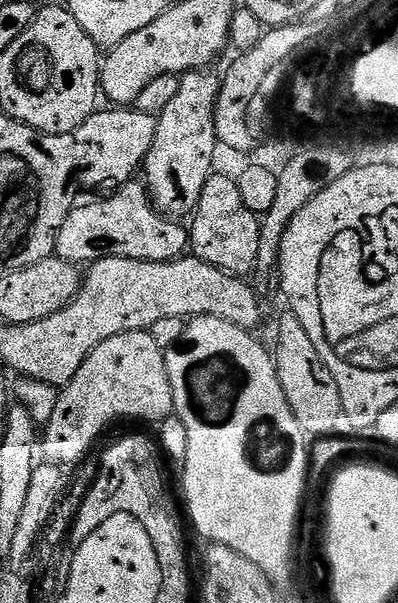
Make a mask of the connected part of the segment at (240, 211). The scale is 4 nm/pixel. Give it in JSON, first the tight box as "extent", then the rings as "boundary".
{"extent":[190,173,260,276],"boundary":[[[213,173],[212,177],[206,180],[206,188],[202,188],[200,203],[196,206],[191,222],[190,246],[195,257],[201,258],[214,268],[237,276],[248,276],[252,269],[252,272],[257,269],[260,218],[250,212],[250,208],[246,208],[237,179]]]}

